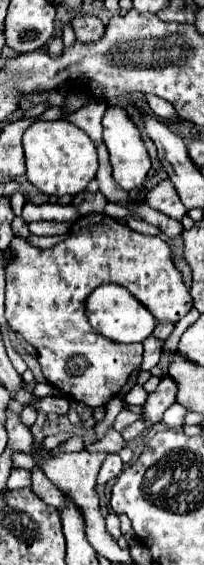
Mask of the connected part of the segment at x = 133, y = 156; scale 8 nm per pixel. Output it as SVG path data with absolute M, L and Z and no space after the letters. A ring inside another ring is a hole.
M108 107L106 115L102 119L102 125L104 125L104 143L110 151L110 163L114 169L112 175L116 179L116 183L126 191L142 187L142 183L150 171L150 157L148 157L148 151L140 139L136 125L130 121L130 117L120 107Z

